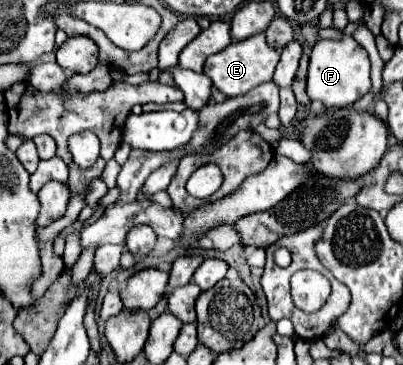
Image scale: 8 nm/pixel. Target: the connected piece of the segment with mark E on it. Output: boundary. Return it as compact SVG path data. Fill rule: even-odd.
M255 35L251 39L245 39L243 43L233 41L223 51L211 55L211 59L207 59L207 63L205 63L203 73L207 77L211 77L213 85L221 93L225 93L227 97L237 97L237 95L251 91L253 87L273 79L273 71L275 71L277 61L279 61L279 51L275 47L267 45L265 35Z

